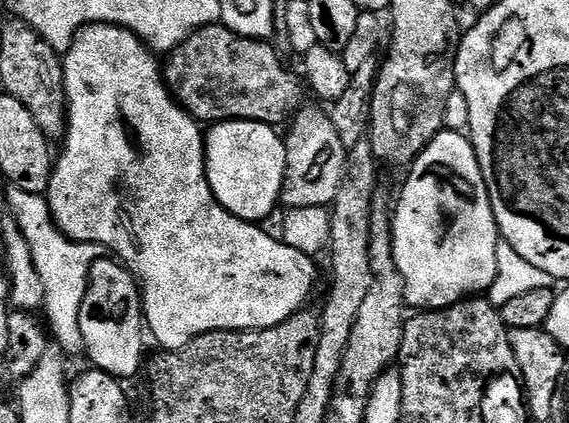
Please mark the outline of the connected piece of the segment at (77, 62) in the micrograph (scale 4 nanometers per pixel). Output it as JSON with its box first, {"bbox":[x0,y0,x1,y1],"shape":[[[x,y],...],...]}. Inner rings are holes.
{"bbox":[46,25,319,351],"shape":[[[86,25],[84,29],[79,30],[75,34],[75,40],[72,41],[69,51],[62,54],[61,60],[63,62],[63,78],[65,79],[65,91],[67,92],[67,135],[62,142],[63,154],[58,154],[57,160],[54,162],[51,171],[51,182],[46,191],[47,205],[51,208],[51,214],[55,220],[55,225],[59,228],[70,241],[80,241],[81,243],[93,243],[94,245],[103,246],[104,250],[110,251],[122,264],[126,265],[127,270],[134,275],[135,280],[141,290],[141,300],[143,303],[143,315],[145,318],[146,328],[155,336],[155,341],[159,344],[158,348],[163,351],[170,351],[172,349],[180,349],[185,347],[195,337],[200,337],[203,333],[218,333],[220,331],[258,331],[260,329],[272,329],[274,325],[279,325],[285,319],[289,319],[294,313],[300,312],[304,308],[303,305],[311,297],[311,288],[315,285],[315,280],[319,277],[319,269],[315,266],[316,258],[309,254],[302,254],[301,251],[294,250],[280,239],[278,236],[270,237],[269,234],[263,230],[258,224],[242,221],[240,217],[235,217],[225,207],[219,205],[219,200],[213,195],[213,191],[207,182],[207,155],[205,152],[205,133],[201,128],[200,122],[196,121],[194,117],[188,115],[183,108],[180,107],[179,102],[171,95],[171,90],[167,88],[166,81],[161,76],[161,65],[157,60],[156,54],[148,49],[143,44],[143,40],[135,33],[130,33],[128,29],[122,29],[120,25]]]}

